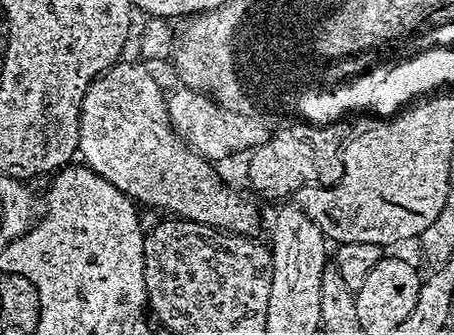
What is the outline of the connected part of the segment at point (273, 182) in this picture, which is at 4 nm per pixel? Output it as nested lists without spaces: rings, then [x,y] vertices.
[[[297,123],[280,127],[266,143],[249,153],[248,180],[253,188],[264,196],[270,198],[286,196],[282,198],[285,199],[291,197],[301,187],[318,181],[324,184],[333,184],[338,182],[342,176],[341,155],[337,151],[332,153],[328,150],[320,152],[319,148],[314,146],[310,150],[311,162],[305,162],[306,137],[312,130],[307,123]]]

